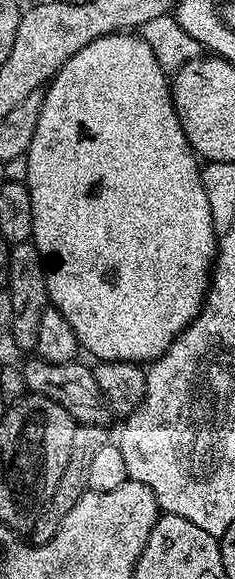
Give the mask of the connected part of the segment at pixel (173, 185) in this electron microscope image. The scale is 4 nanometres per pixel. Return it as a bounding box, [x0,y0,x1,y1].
[24,32,219,365]

